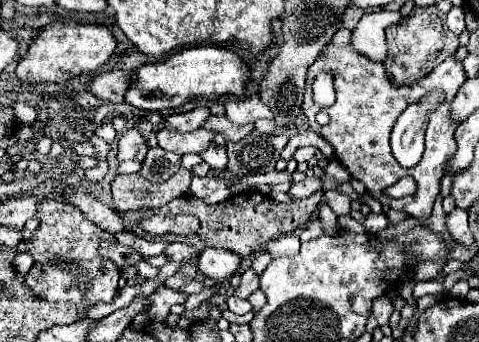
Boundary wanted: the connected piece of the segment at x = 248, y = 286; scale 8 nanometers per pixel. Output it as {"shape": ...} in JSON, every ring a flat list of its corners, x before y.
{"shape":[[247,269,243,275,241,275,241,285,237,287,235,295,241,297,241,299,247,299,253,291,259,289,259,275,253,271,253,269]]}

